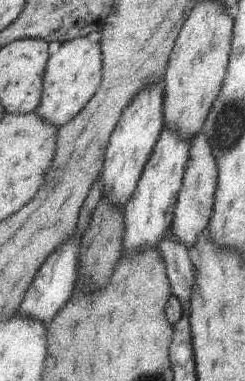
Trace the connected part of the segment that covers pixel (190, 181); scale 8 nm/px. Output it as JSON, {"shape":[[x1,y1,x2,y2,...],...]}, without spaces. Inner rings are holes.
{"shape":[[201,133,193,138,193,148,187,165,183,188,177,201,173,221,173,234,186,247,197,245,197,239,210,228,215,210,215,195,219,182,218,166,208,138]]}

